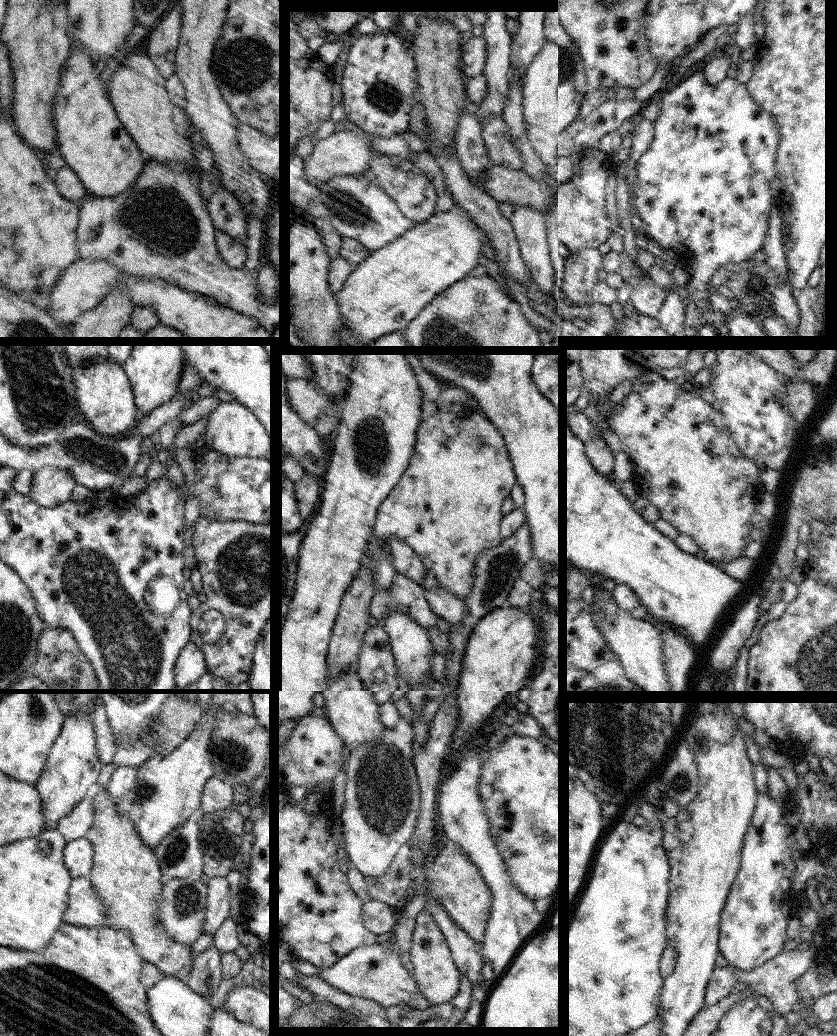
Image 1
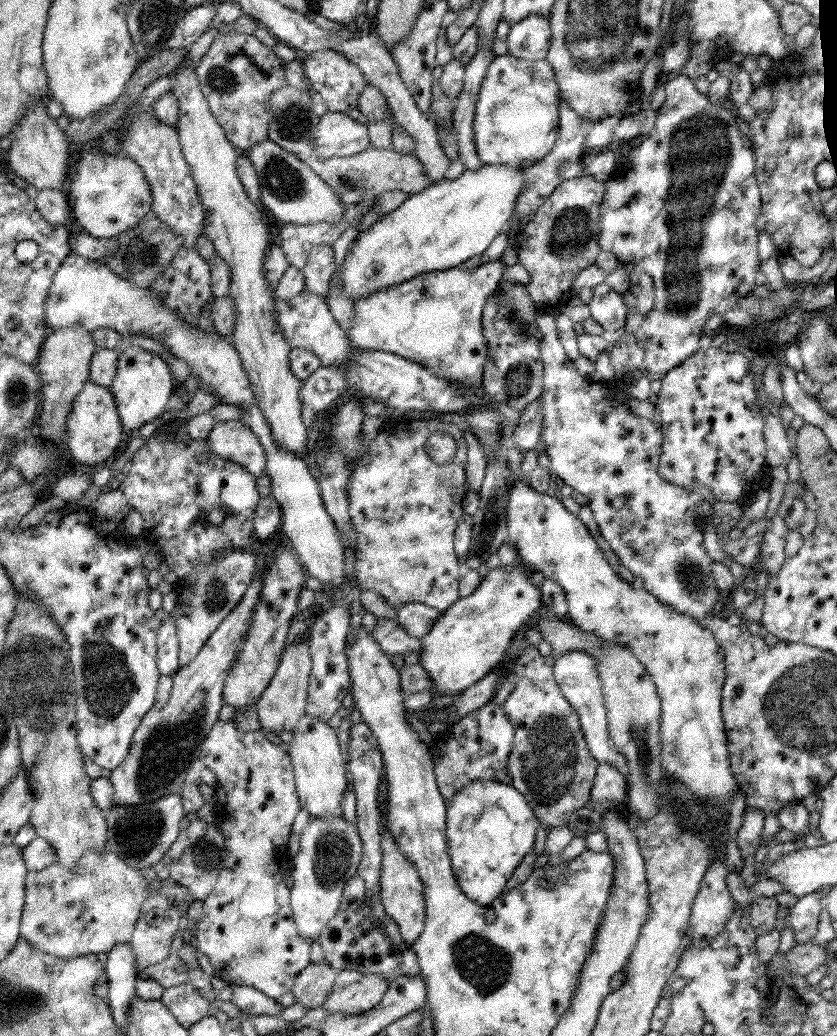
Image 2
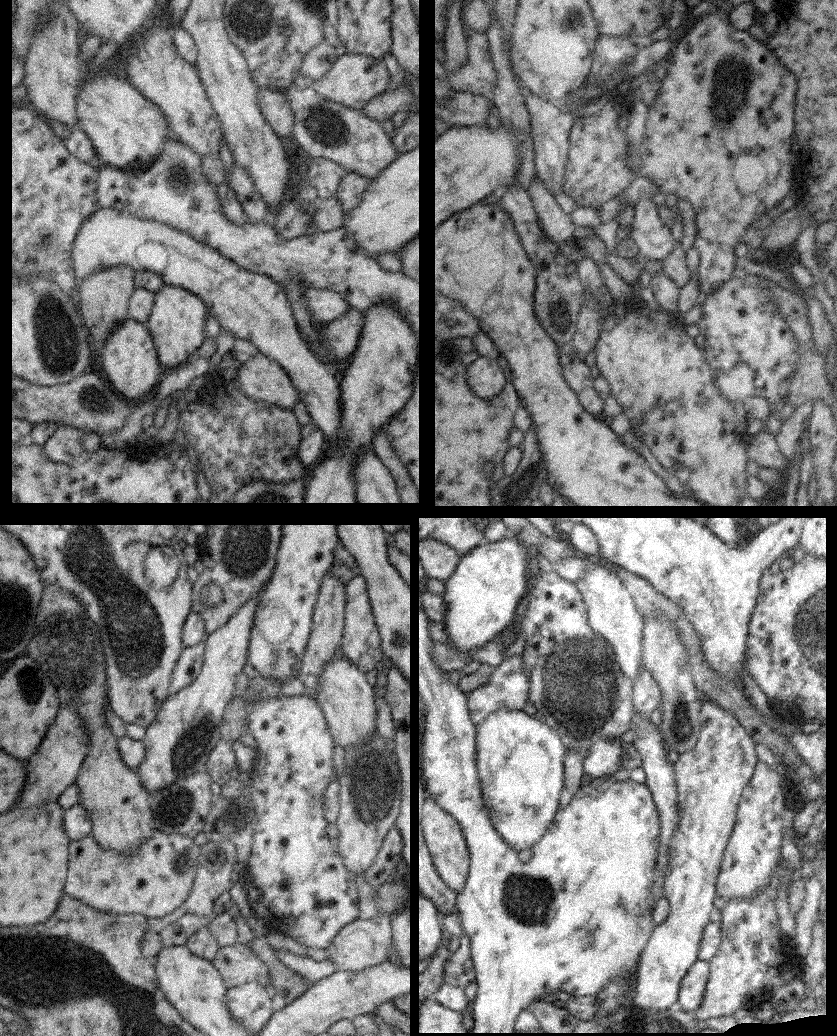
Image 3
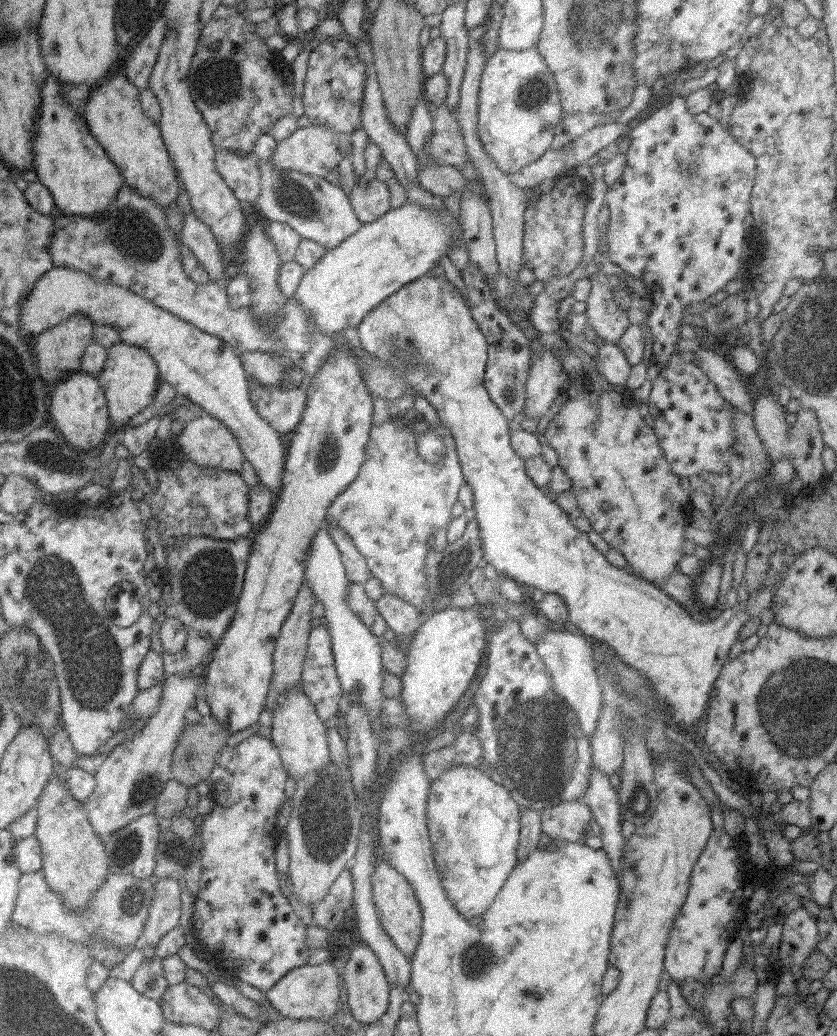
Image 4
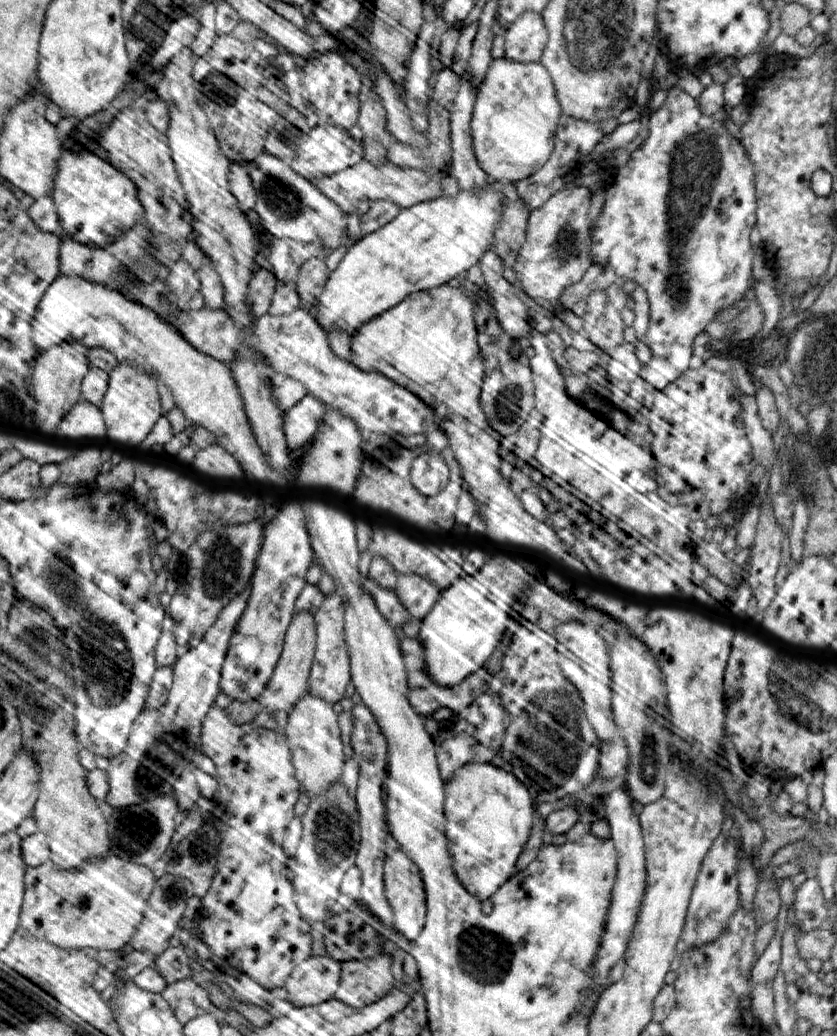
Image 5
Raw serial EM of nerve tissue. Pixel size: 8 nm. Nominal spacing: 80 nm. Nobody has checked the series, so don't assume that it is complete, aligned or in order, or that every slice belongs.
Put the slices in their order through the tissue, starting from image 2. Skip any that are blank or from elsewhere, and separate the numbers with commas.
2, 5, 3, 4, 1

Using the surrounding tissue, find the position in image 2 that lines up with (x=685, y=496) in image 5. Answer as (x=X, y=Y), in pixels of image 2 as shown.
(x=691, y=476)

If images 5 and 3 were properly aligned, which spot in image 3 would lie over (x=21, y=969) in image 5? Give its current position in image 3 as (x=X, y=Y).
(x=71, y=940)

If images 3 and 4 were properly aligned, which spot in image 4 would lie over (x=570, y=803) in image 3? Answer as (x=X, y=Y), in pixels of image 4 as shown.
(x=526, y=868)

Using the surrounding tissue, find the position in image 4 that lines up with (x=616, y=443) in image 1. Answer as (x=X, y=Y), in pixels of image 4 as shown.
(x=553, y=456)

